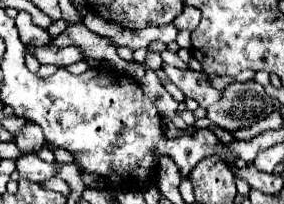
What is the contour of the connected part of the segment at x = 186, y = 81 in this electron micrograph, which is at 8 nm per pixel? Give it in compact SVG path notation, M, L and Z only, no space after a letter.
M163 63L161 68L175 85L179 85L185 97L193 97L201 107L207 107L221 97L221 93L207 83L207 77L203 73L191 69L179 69L166 63Z

